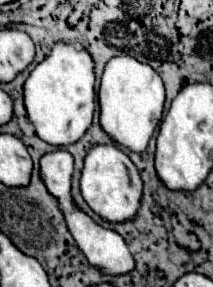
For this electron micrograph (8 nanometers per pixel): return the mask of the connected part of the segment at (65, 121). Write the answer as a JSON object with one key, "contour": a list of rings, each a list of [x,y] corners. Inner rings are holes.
{"contour":[[[56,41],[52,51],[32,69],[24,83],[24,107],[36,135],[54,147],[66,147],[82,139],[92,125],[96,109],[94,83],[94,59],[88,49],[68,41]]]}

